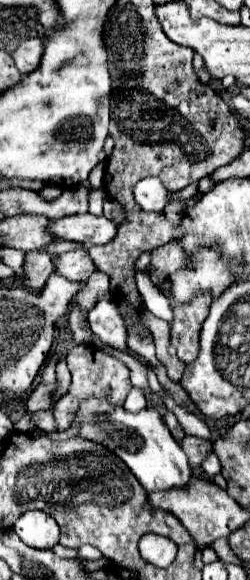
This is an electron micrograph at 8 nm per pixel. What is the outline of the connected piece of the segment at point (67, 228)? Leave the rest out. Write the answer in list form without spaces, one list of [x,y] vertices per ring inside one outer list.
[[[88,212],[54,220],[50,224],[50,230],[58,234],[58,238],[62,240],[94,246],[94,244],[108,244],[110,240],[114,240],[114,236],[118,234],[118,224],[108,220],[106,216],[94,216]]]

